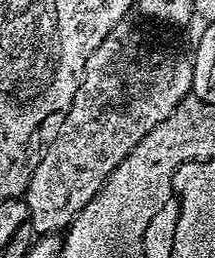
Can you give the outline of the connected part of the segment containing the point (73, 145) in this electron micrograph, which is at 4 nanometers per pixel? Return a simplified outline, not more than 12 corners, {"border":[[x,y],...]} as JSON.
{"border":[[132,20],[95,47],[23,199],[60,234],[193,92]]}

